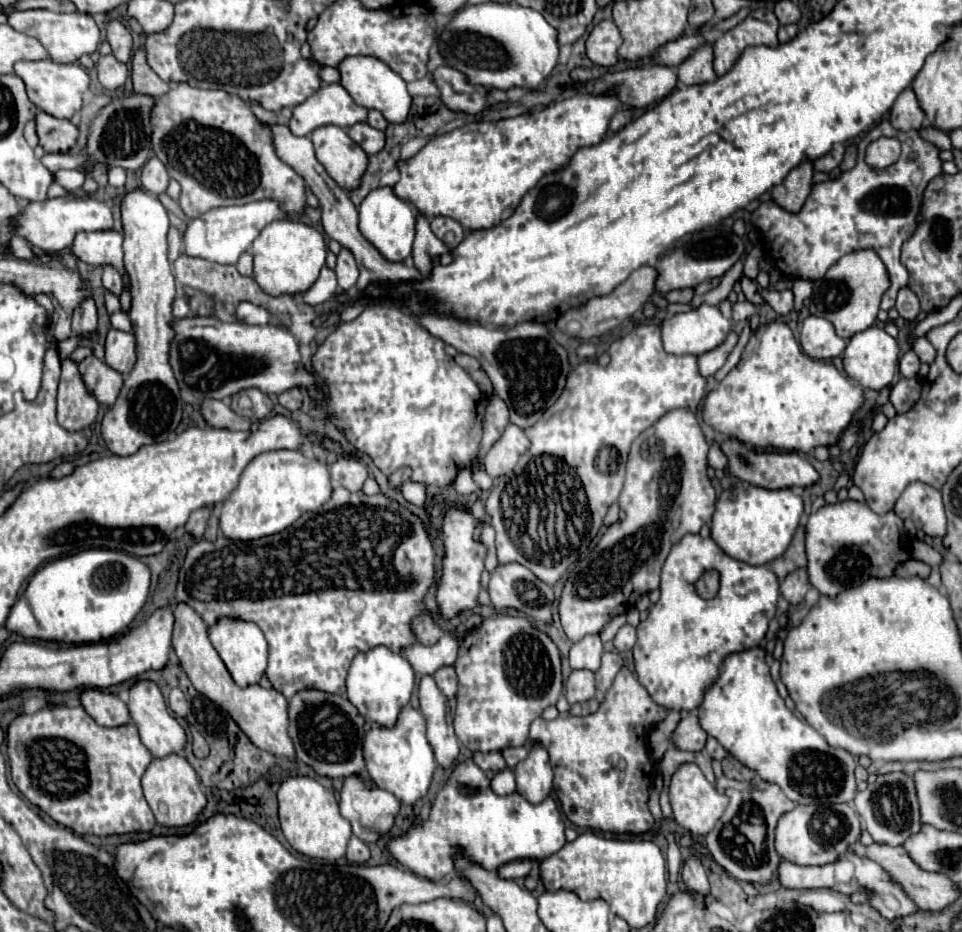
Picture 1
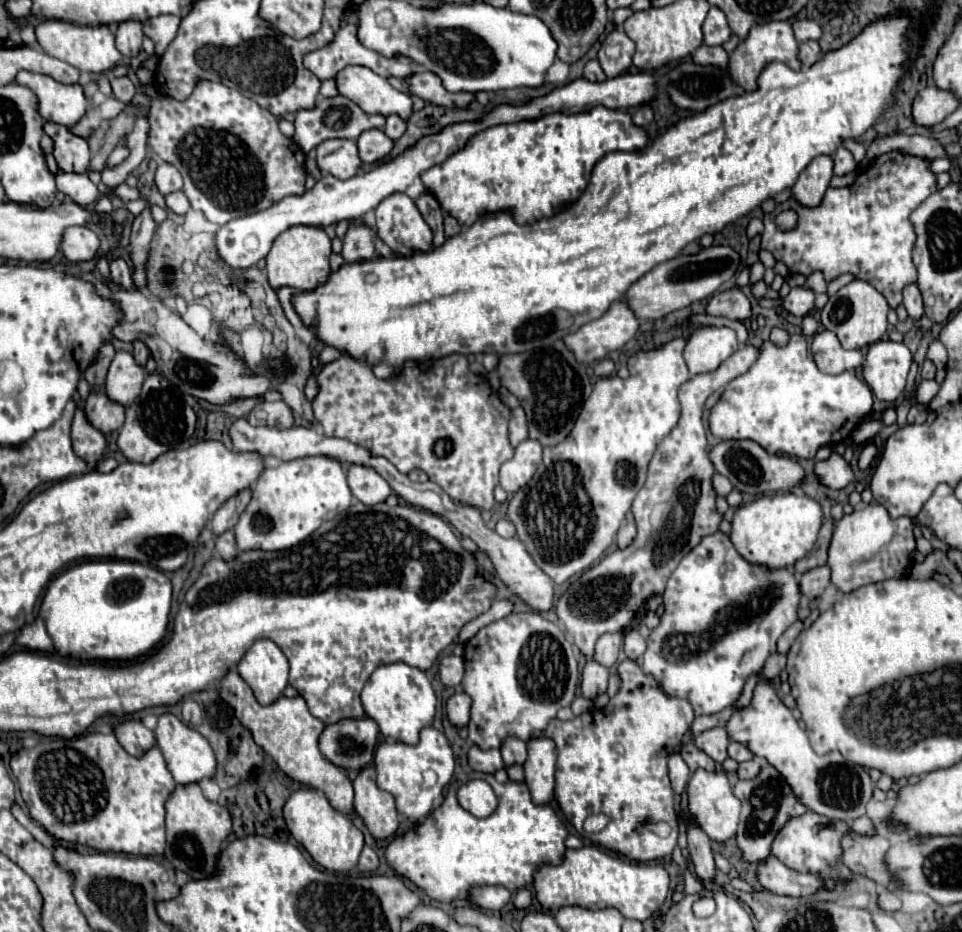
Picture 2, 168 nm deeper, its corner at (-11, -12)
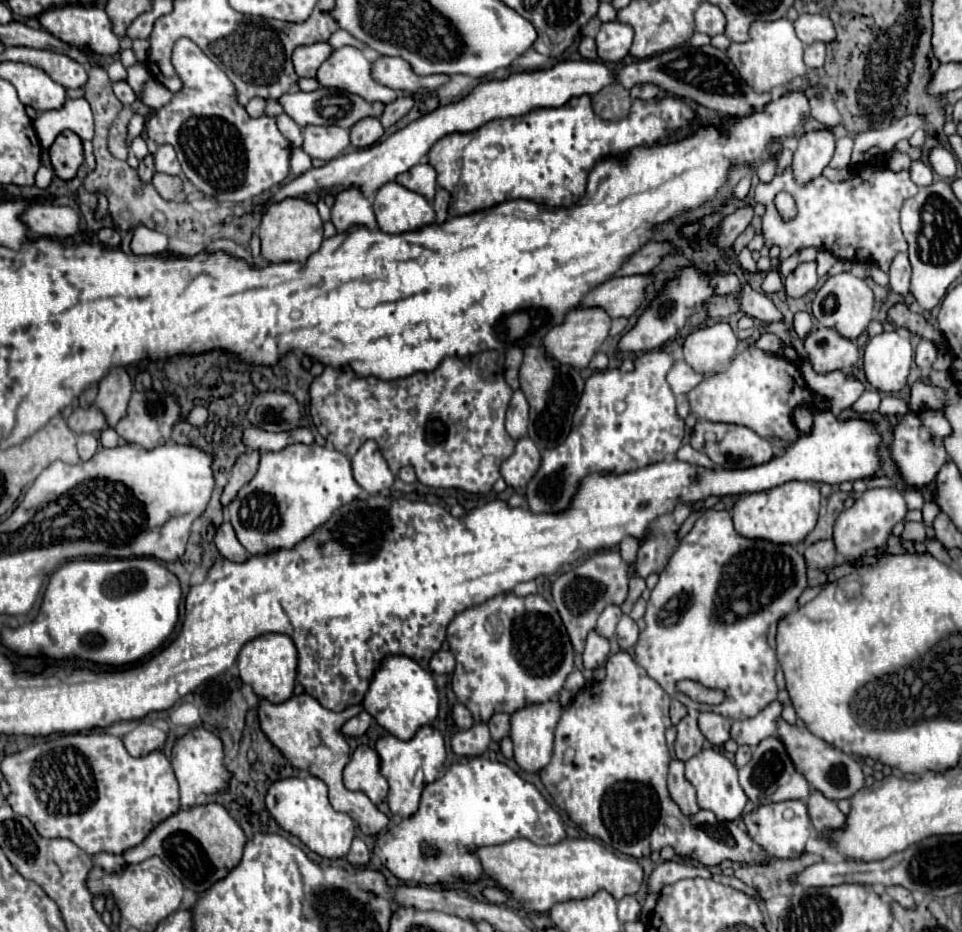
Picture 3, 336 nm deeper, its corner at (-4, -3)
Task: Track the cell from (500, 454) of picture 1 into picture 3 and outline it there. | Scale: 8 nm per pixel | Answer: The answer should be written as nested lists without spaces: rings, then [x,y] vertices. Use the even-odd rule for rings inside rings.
[[[523,437],[515,443],[513,455],[503,461],[501,475],[509,487],[513,487],[515,491],[523,491],[529,479],[537,473],[539,465],[541,465],[541,451],[529,437]]]

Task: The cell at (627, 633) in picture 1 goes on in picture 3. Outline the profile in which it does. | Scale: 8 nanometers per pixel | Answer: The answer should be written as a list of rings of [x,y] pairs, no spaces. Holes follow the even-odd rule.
[[[623,615],[619,625],[617,625],[617,641],[619,641],[619,647],[621,649],[629,649],[637,643],[637,637],[639,637],[639,629],[637,629],[637,623],[629,617],[629,615]]]

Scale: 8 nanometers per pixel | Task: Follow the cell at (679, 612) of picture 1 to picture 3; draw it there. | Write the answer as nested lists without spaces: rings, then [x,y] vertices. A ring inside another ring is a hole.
[[[709,509],[705,511],[693,525],[693,529],[681,539],[677,551],[671,555],[669,563],[665,565],[665,569],[661,571],[659,575],[659,581],[655,585],[655,589],[651,591],[651,597],[647,601],[647,613],[645,613],[645,623],[647,623],[647,629],[639,633],[639,641],[635,645],[635,655],[637,655],[637,663],[647,671],[647,675],[651,679],[655,679],[663,691],[671,697],[671,699],[679,699],[687,709],[697,709],[697,711],[713,711],[713,713],[719,713],[731,721],[735,719],[747,719],[747,717],[755,717],[761,709],[765,709],[771,701],[777,699],[777,683],[775,683],[775,673],[777,673],[777,655],[775,651],[767,645],[767,631],[769,631],[769,625],[771,623],[777,623],[781,617],[785,617],[787,613],[791,613],[795,607],[797,607],[797,599],[799,595],[807,589],[807,565],[805,565],[805,559],[803,555],[793,547],[793,545],[777,545],[777,543],[771,543],[771,541],[765,541],[765,539],[747,539],[743,535],[739,535],[735,529],[733,529],[733,521],[731,521],[731,515],[729,511],[715,511],[715,509]],[[681,679],[693,679],[693,681],[699,681],[701,685],[709,687],[709,689],[721,689],[725,691],[725,701],[721,705],[703,705],[703,703],[695,703],[691,701],[689,697],[685,697],[683,693],[679,693],[675,689],[675,683],[681,681]]]

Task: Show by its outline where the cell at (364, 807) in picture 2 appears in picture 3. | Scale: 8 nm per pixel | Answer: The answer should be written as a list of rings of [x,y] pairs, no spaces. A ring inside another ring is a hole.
[[[359,745],[345,767],[345,787],[349,791],[363,791],[375,805],[387,795],[387,781],[379,771],[379,755],[367,745]]]

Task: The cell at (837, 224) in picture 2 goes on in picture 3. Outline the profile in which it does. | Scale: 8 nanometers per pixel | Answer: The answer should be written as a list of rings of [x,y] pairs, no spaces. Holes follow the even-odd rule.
[[[865,163],[857,167],[853,177],[843,183],[833,183],[819,175],[807,185],[797,185],[791,167],[785,167],[769,183],[759,183],[755,187],[755,201],[767,207],[763,217],[765,245],[781,247],[779,259],[789,257],[797,249],[815,245],[831,251],[839,259],[873,261],[883,271],[889,271],[895,253],[907,251],[907,243],[899,227],[901,205],[917,191],[919,187],[911,181],[909,171],[893,173],[885,163]],[[781,191],[787,191],[797,205],[797,215],[789,221],[783,221],[773,205],[775,195]]]

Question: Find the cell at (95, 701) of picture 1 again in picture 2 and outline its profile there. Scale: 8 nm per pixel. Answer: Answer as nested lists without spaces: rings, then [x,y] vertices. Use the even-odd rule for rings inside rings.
[[[140,720],[120,722],[118,726],[114,726],[114,734],[122,748],[132,756],[142,756],[156,742],[154,732],[148,730]]]

